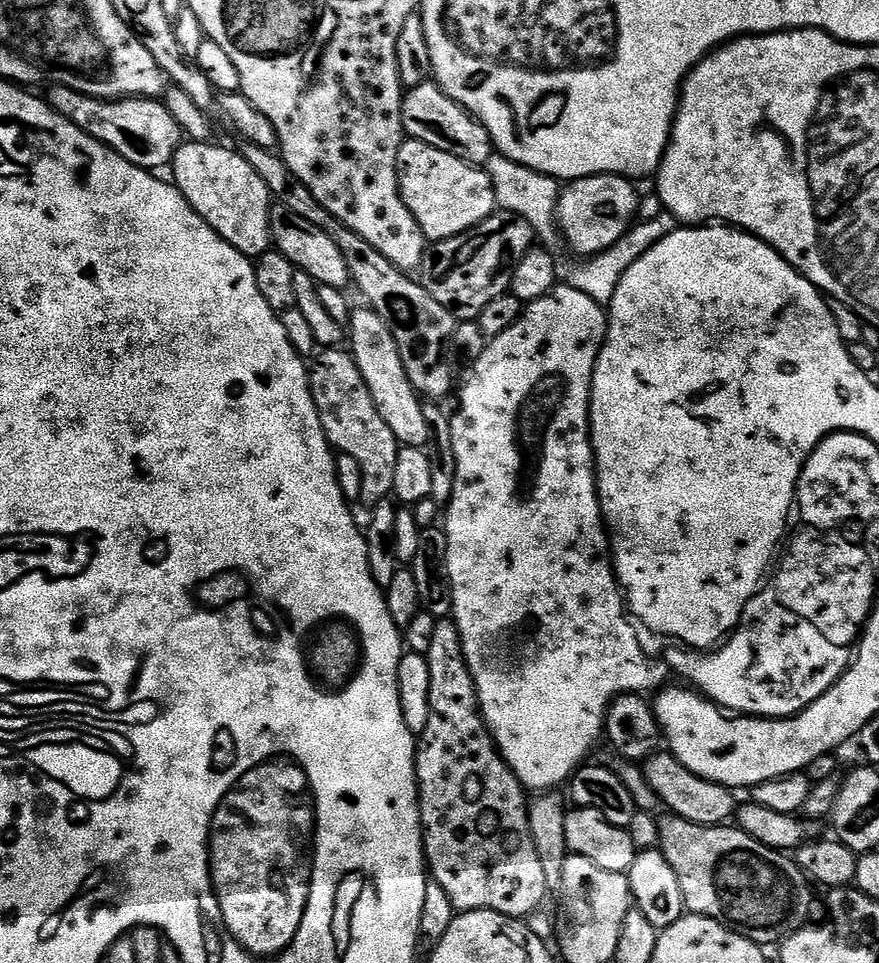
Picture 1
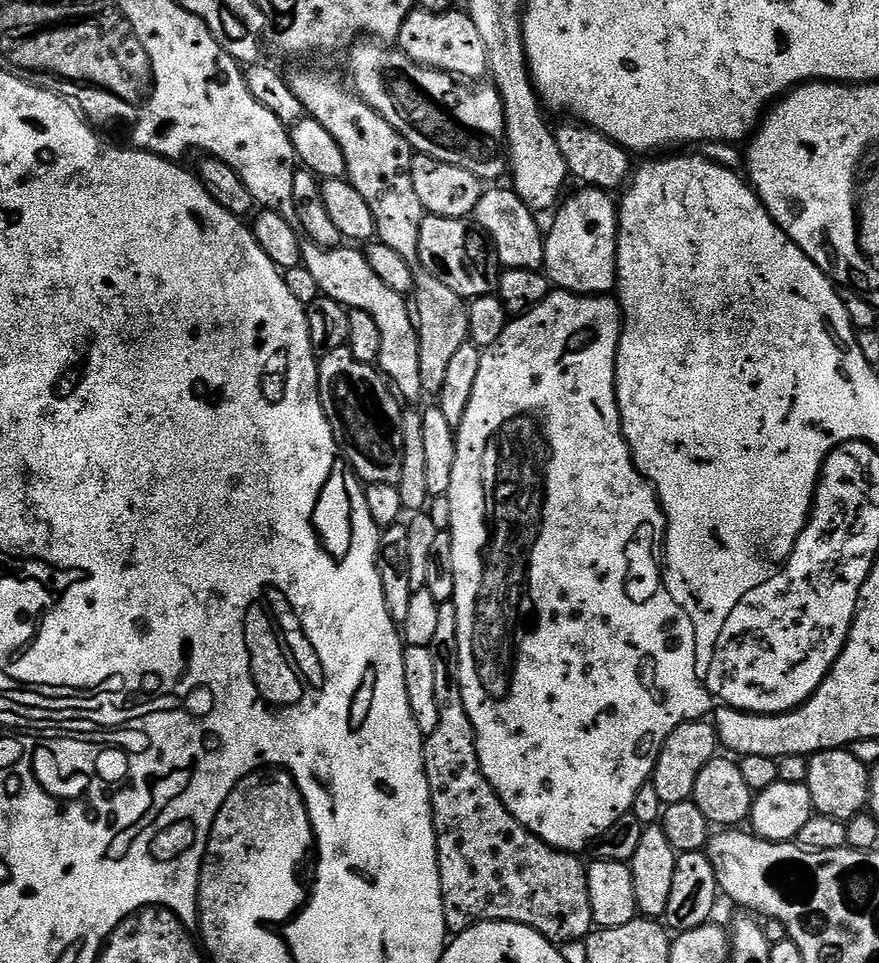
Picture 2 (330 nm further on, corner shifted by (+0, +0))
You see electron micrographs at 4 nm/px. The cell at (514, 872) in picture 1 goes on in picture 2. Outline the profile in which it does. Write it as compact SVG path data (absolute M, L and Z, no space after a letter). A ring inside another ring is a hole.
M455 603L441 604L438 627L431 647L434 654L434 695L438 701L438 726L424 741L424 773L430 786L432 821L436 827L436 853L440 867L442 906L449 933L459 934L484 920L525 924L557 946L583 941L593 931L588 870L579 855L560 852L523 828L506 810L482 774L476 753L476 735L462 702L458 658L458 614Z

